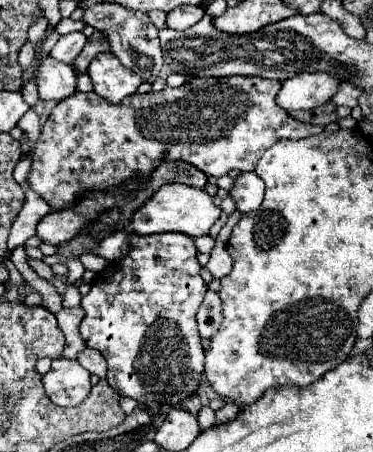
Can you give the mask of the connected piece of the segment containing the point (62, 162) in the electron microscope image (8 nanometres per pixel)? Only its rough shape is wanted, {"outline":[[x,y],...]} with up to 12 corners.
{"outline":[[192,78],[58,102],[32,188],[52,210],[162,160],[254,170],[322,126],[278,80]]}

